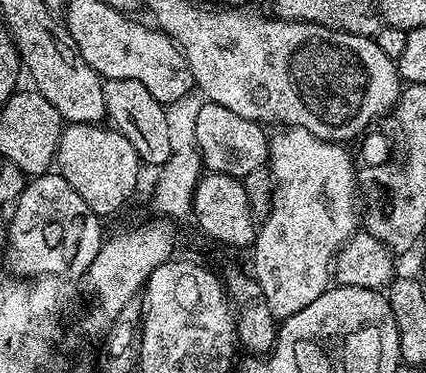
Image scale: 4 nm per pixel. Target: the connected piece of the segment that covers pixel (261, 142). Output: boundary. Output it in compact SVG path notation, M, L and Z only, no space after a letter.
M205 100L197 122L194 124L193 138L195 152L199 153L203 168L210 173L221 173L231 177L244 178L250 171L258 171L269 164L269 134L264 134L265 126L259 121L242 119L234 111L218 103Z

